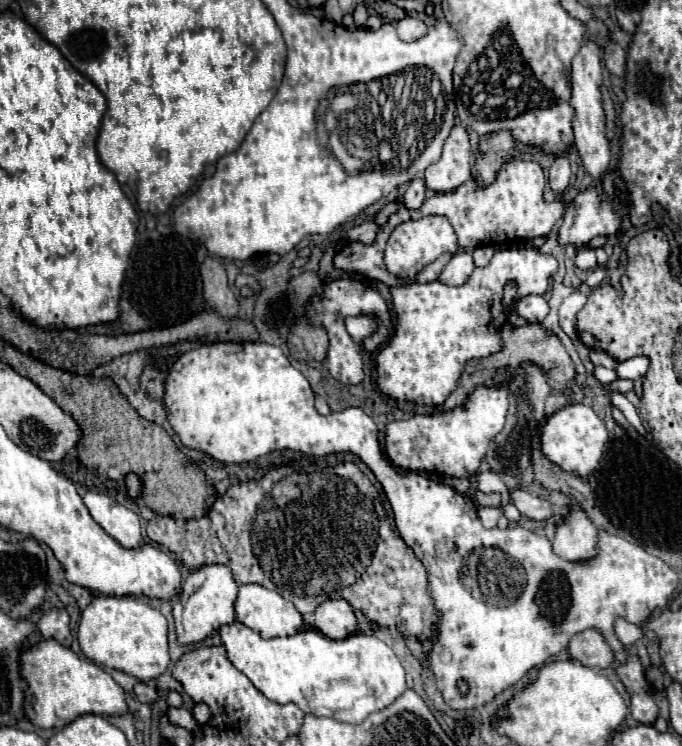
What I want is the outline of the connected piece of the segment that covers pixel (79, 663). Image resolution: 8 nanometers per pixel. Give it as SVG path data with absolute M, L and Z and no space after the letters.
M42 640L22 652L22 668L28 680L24 712L30 722L40 728L62 730L82 714L124 716L128 712L124 688L100 666L90 660L80 660L70 648L64 648L56 640Z

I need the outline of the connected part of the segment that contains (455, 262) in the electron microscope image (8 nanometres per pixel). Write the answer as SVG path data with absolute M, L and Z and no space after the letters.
M460 252L460 254L454 254L452 260L444 266L438 280L446 286L462 286L470 278L472 270L474 270L472 256L468 252Z

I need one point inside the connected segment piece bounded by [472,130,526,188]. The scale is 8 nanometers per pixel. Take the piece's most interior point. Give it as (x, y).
(496, 149)

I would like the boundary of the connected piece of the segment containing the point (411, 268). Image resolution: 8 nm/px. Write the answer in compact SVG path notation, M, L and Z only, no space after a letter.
M428 216L416 222L404 222L400 224L388 244L386 244L386 252L384 252L384 262L386 268L396 274L396 276L414 276L416 272L420 272L426 264L434 262L440 254L444 252L456 252L458 250L458 242L456 242L456 234L454 228L450 226L450 222L444 216Z

